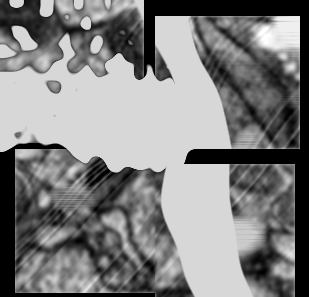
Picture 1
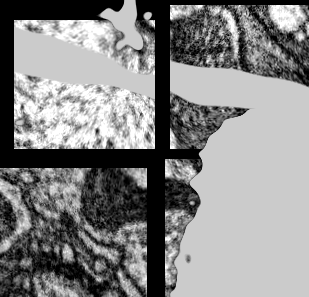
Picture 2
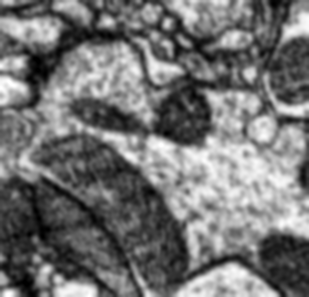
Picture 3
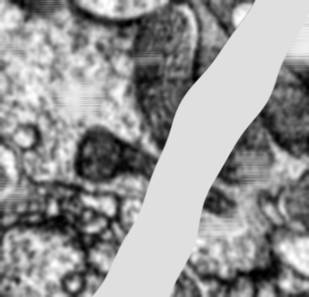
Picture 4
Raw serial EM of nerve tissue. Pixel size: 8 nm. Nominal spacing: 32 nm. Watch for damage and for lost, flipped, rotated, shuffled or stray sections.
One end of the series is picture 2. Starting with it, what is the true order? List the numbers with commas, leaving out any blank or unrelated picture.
2, 4, 3, 1

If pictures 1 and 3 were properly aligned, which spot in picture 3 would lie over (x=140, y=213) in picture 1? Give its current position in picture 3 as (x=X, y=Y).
(x=131, y=85)

